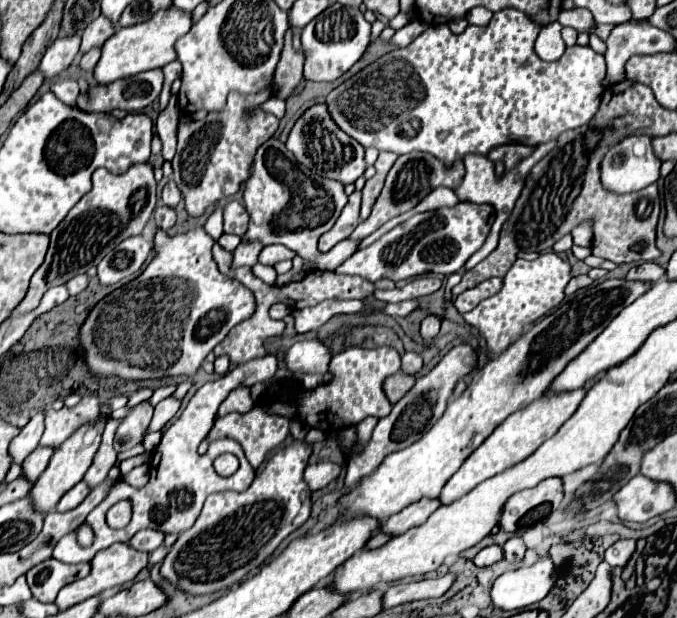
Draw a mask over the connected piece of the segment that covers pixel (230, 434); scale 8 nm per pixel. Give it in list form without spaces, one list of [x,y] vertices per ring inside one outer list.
[[[256,406],[252,412],[248,414],[238,414],[238,412],[230,412],[226,416],[220,416],[208,436],[208,440],[218,440],[218,438],[234,438],[240,442],[240,446],[244,448],[246,460],[250,462],[252,468],[258,468],[262,464],[262,460],[268,456],[268,452],[272,452],[278,444],[284,442],[284,438],[288,436],[288,426],[290,420],[284,416],[270,416],[264,412],[264,408]]]

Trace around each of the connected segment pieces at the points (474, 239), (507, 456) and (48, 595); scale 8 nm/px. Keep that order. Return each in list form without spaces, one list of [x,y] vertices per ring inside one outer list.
[[[458,202],[452,208],[438,208],[432,212],[416,214],[386,232],[374,244],[356,250],[344,264],[338,266],[338,274],[356,274],[370,282],[376,282],[380,278],[390,278],[398,282],[426,272],[454,274],[484,244],[492,222],[492,206],[478,206],[468,202]]]
[[[578,388],[572,392],[556,392],[556,394],[544,394],[542,398],[538,398],[536,402],[528,404],[526,408],[518,410],[516,414],[508,416],[486,440],[480,448],[476,448],[476,452],[472,452],[468,456],[468,460],[460,466],[460,470],[446,482],[440,500],[442,504],[448,504],[464,494],[468,494],[472,488],[476,488],[480,482],[492,478],[494,474],[504,472],[506,468],[526,460],[532,452],[538,450],[538,446],[542,442],[546,442],[550,436],[554,436],[558,432],[558,428],[578,410],[580,402],[584,400],[586,390]]]
[[[54,558],[44,560],[26,572],[32,596],[40,602],[54,602],[60,588],[76,578],[84,578],[90,572],[90,564],[62,564]]]

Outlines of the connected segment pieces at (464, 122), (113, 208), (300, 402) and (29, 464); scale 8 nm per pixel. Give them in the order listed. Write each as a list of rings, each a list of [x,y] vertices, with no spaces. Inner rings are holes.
[[[514,8],[496,12],[484,28],[468,26],[460,36],[452,34],[446,24],[430,26],[406,48],[384,54],[342,82],[324,102],[342,132],[358,140],[364,148],[374,146],[398,156],[420,150],[450,166],[468,152],[486,156],[492,148],[502,144],[538,146],[556,140],[566,130],[590,122],[604,92],[604,56],[596,54],[590,46],[574,46],[568,48],[560,60],[544,62],[534,52],[538,32],[540,26],[532,22],[528,14]]]
[[[150,162],[134,164],[124,174],[112,174],[106,168],[98,168],[92,176],[92,182],[94,188],[68,212],[60,226],[50,234],[50,248],[46,260],[32,276],[28,294],[12,312],[12,316],[34,310],[48,288],[66,284],[78,274],[86,274],[86,270],[98,266],[98,262],[116,244],[120,244],[120,240],[138,236],[144,230],[156,206],[156,180]]]
[[[380,346],[376,350],[362,350],[362,348],[348,348],[340,352],[330,362],[330,372],[334,380],[330,384],[322,384],[314,390],[302,390],[296,396],[298,418],[302,418],[308,426],[318,428],[322,432],[336,432],[346,426],[354,426],[360,420],[374,416],[384,418],[390,414],[392,404],[384,396],[382,382],[384,378],[396,374],[400,370],[400,356],[394,348]]]
[[[38,446],[26,460],[24,460],[24,478],[28,478],[28,480],[38,480],[38,476],[46,470],[46,466],[48,466],[48,462],[50,462],[50,456],[52,456],[52,448],[50,446]]]

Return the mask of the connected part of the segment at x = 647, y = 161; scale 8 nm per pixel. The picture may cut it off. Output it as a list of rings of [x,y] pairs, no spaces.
[[[628,136],[602,162],[602,184],[612,192],[634,192],[660,178],[660,158],[652,150],[652,138]]]

